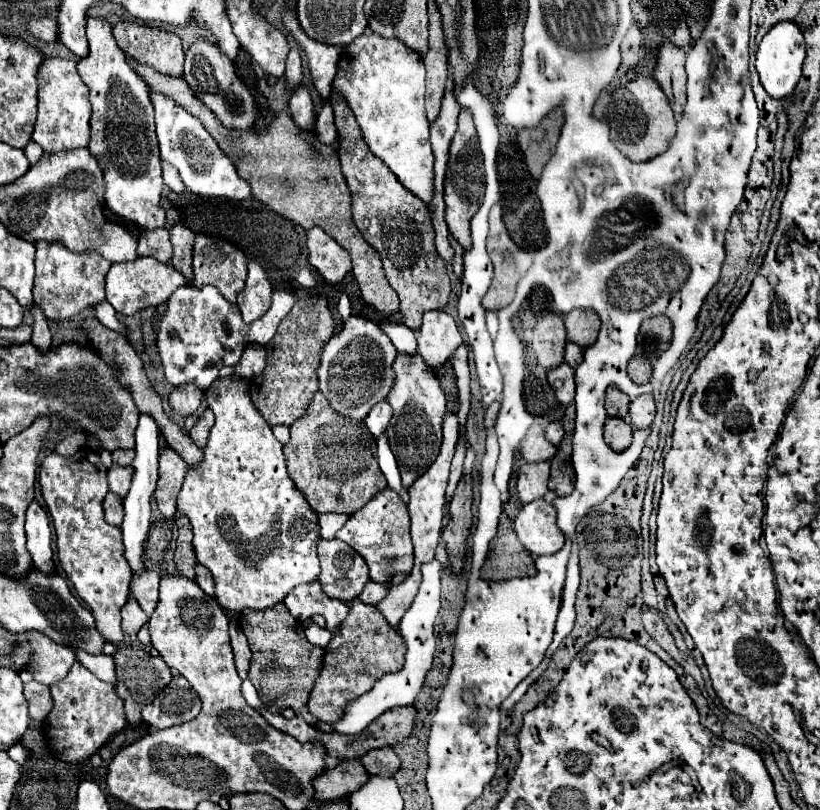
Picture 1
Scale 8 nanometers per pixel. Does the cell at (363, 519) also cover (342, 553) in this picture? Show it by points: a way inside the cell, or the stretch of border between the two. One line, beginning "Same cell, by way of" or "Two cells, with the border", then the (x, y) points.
Two cells, with the border (336, 538), (350, 545), (365, 559), (370, 569), (370, 580)

